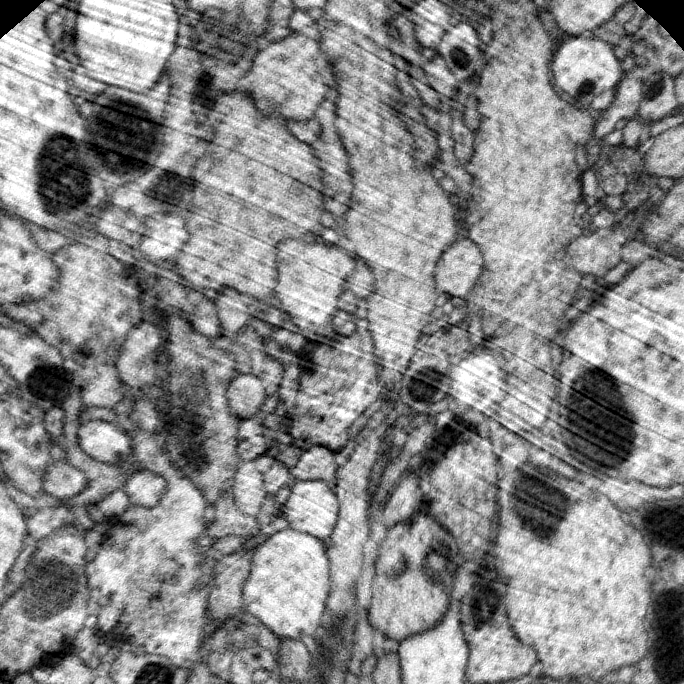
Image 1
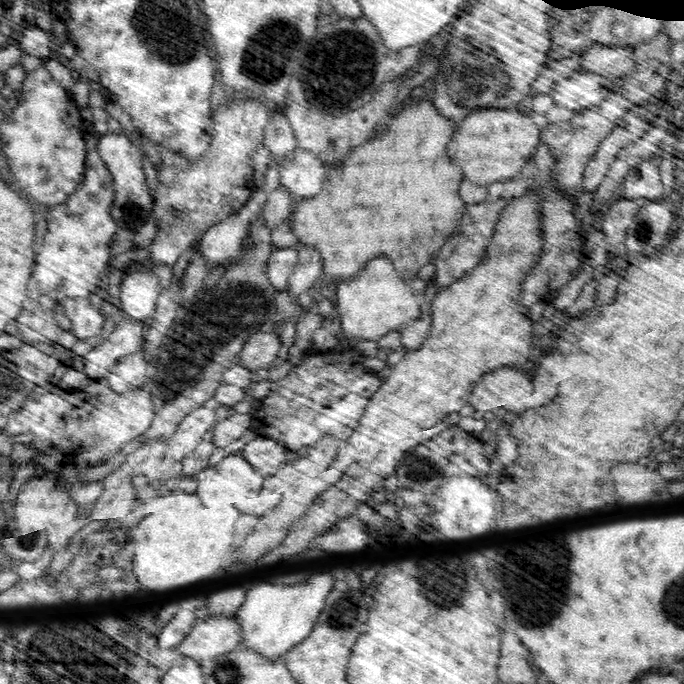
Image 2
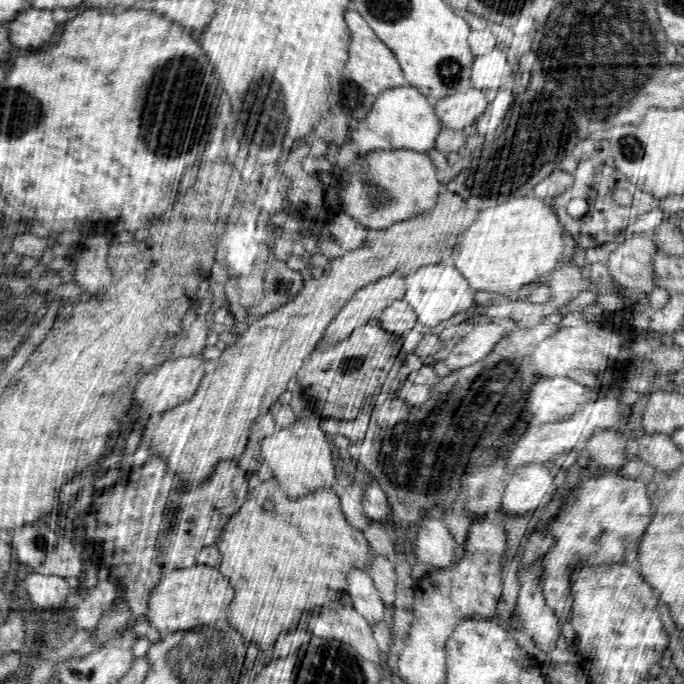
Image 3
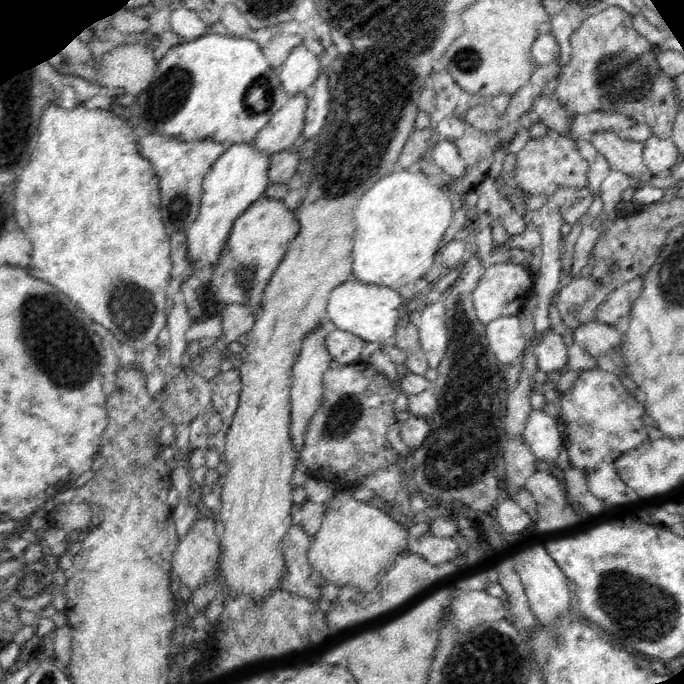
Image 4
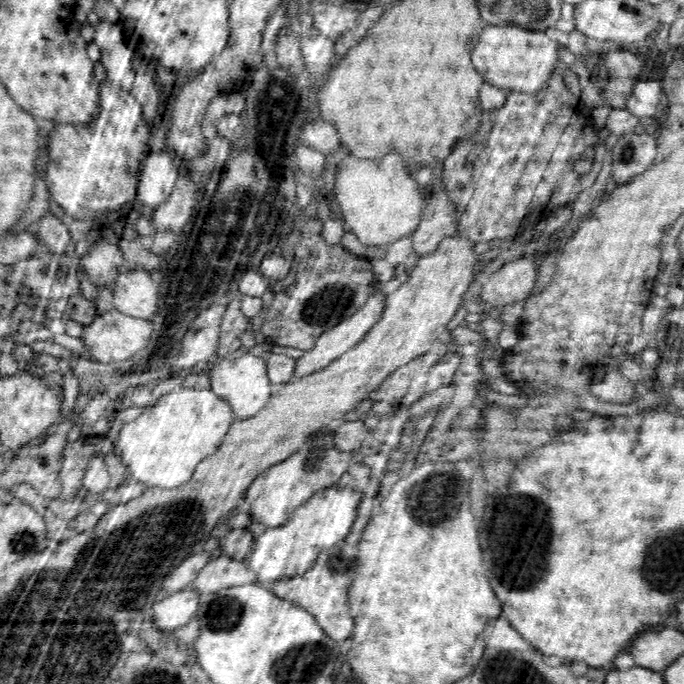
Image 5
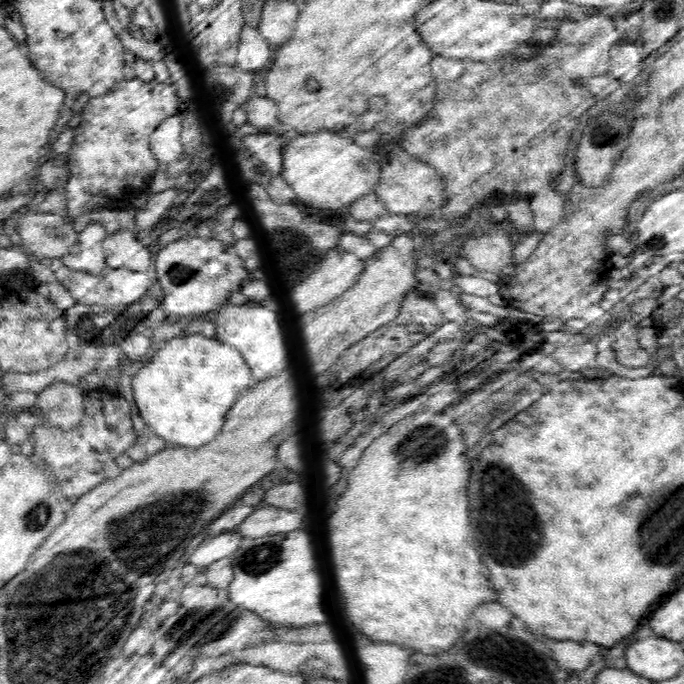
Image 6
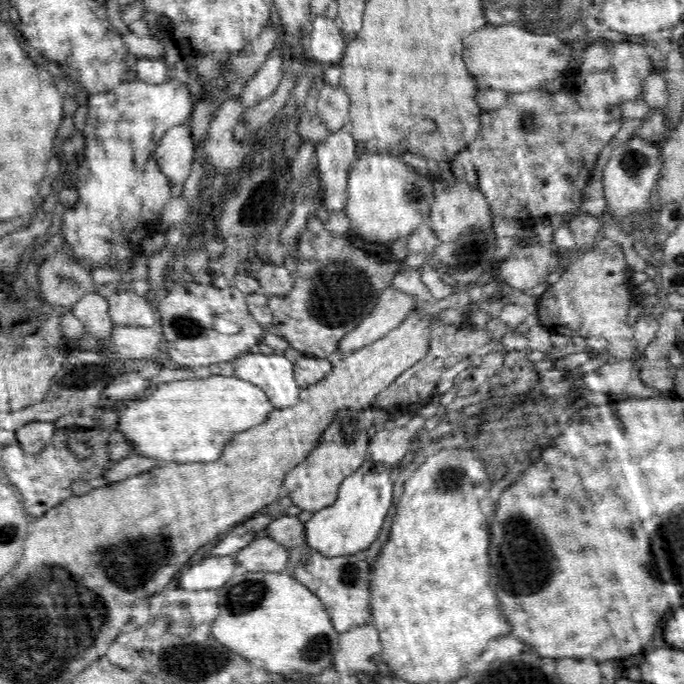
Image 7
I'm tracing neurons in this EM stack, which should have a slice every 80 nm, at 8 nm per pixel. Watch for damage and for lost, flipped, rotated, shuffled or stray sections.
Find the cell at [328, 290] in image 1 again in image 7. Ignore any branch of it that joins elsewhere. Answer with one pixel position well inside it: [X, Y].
[385, 199]

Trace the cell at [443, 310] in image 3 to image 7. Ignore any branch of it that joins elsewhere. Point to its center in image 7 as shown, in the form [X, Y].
[274, 375]

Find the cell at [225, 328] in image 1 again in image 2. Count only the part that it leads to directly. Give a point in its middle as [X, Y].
[309, 268]

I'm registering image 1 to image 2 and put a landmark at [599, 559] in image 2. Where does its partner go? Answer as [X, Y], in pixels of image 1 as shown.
[636, 367]

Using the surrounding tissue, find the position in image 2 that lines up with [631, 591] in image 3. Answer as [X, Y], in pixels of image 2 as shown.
[36, 181]

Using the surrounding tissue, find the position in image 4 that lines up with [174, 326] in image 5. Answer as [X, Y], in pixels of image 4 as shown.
[462, 332]

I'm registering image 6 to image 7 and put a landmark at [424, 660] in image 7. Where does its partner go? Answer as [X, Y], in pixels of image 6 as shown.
[407, 616]

